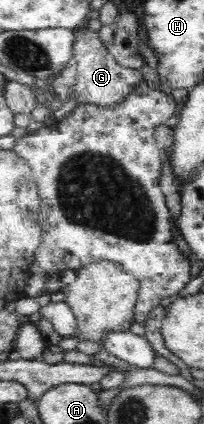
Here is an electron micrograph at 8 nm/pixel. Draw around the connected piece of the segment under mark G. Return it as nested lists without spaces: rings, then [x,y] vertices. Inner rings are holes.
[[[89,28],[84,31],[78,29],[75,29],[73,58],[68,62],[67,70],[61,74],[61,78],[55,79],[52,84],[56,96],[67,102],[70,98],[69,92],[74,91],[80,103],[113,104],[123,100],[131,92],[133,84],[143,80],[141,72],[139,69],[122,68],[109,50],[102,45],[95,31]]]

